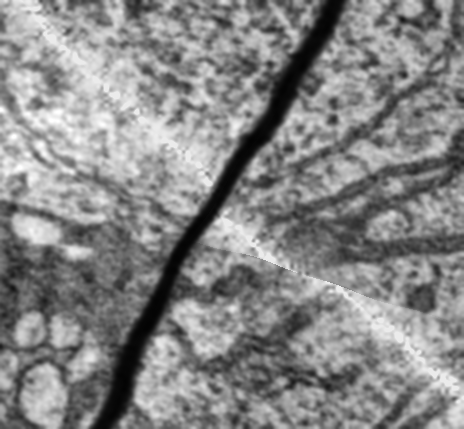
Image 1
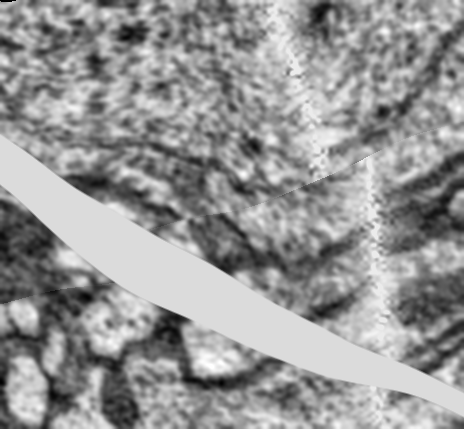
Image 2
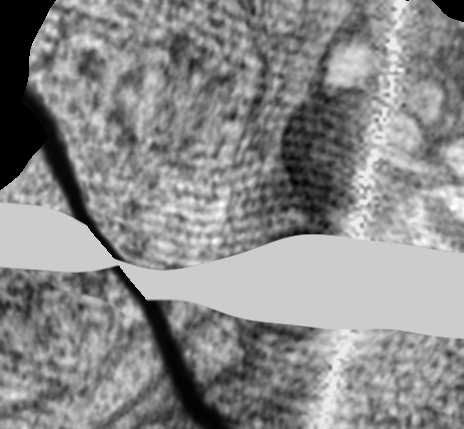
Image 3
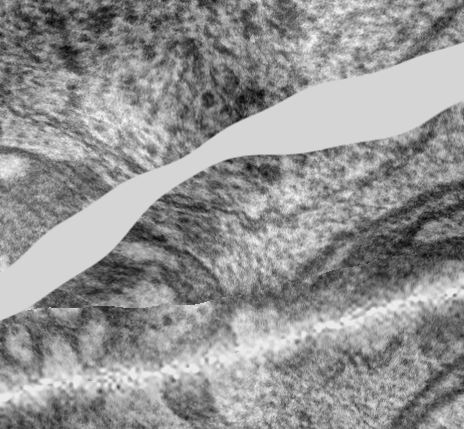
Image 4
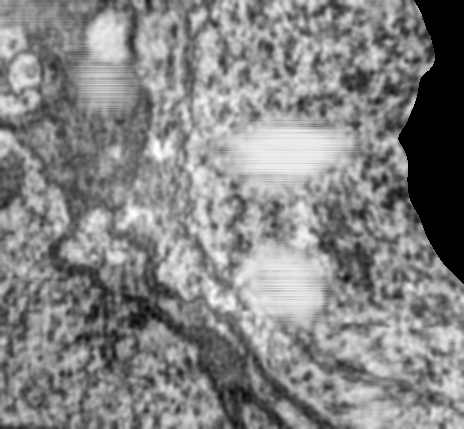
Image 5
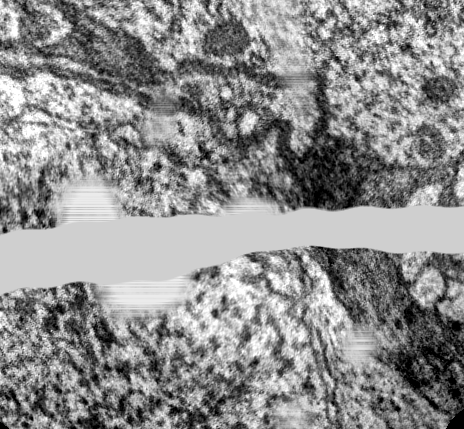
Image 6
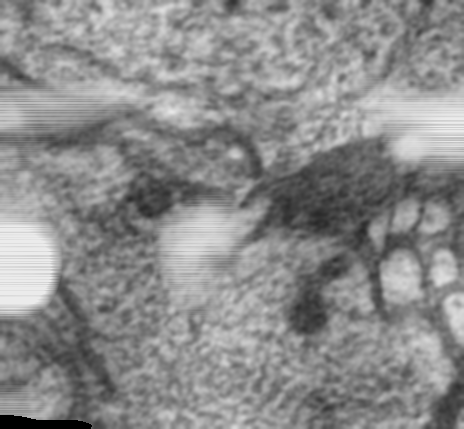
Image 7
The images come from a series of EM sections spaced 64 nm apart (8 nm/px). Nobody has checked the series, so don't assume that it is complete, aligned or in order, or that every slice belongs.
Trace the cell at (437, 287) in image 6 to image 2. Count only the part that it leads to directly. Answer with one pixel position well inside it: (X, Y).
(26, 318)

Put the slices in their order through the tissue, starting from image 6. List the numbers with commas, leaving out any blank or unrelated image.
6, 7, 3, 5, 1, 4, 2

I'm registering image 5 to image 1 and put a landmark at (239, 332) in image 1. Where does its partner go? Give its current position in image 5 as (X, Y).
(91, 272)

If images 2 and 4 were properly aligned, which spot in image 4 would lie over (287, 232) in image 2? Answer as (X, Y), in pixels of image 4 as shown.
(255, 274)

